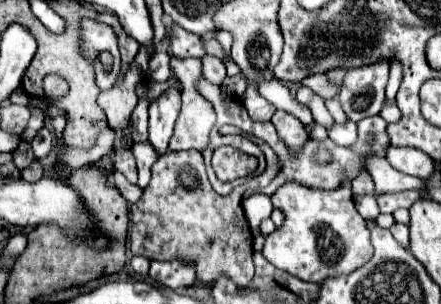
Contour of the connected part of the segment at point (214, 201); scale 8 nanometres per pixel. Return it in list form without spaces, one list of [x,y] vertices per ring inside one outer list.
[[[197,150],[187,152],[167,152],[151,168],[151,182],[143,190],[143,196],[131,206],[131,252],[133,256],[145,256],[149,260],[171,260],[171,258],[191,258],[197,266],[197,278],[201,282],[215,281],[219,276],[231,278],[239,286],[247,286],[253,278],[253,234],[245,222],[241,208],[245,188],[235,188],[227,196],[219,196],[205,172],[203,156]]]

